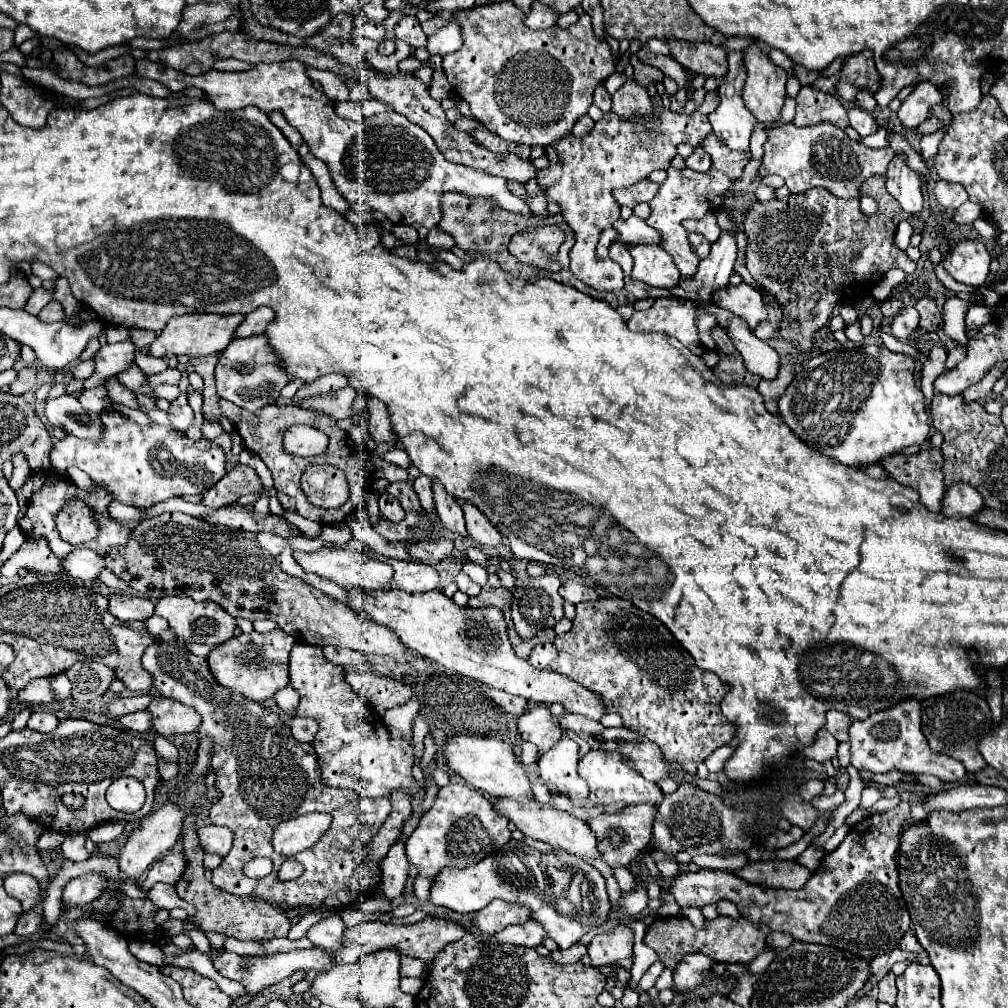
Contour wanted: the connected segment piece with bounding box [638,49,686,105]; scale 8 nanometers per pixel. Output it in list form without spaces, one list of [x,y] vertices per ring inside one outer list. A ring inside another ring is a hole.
[[[640,49],[640,51],[638,51],[638,59],[640,59],[642,63],[646,63],[646,65],[652,65],[652,67],[660,69],[666,77],[674,79],[674,81],[678,83],[676,99],[678,99],[678,103],[682,103],[682,105],[686,103],[686,89],[684,89],[684,85],[686,85],[686,71],[684,71],[684,67],[680,67],[680,65],[676,63],[676,59],[666,57],[666,55],[656,55],[656,53],[650,53],[650,51],[646,51],[646,49]]]

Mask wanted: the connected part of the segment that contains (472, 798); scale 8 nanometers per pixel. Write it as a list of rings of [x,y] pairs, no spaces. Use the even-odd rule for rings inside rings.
[[[450,783],[440,789],[432,809],[420,819],[418,827],[406,841],[406,857],[410,865],[418,869],[418,877],[414,881],[414,895],[418,899],[416,905],[406,903],[396,909],[392,909],[390,917],[403,918],[422,903],[428,901],[428,893],[432,887],[432,881],[436,873],[444,867],[456,867],[464,869],[468,865],[474,865],[482,861],[484,857],[492,855],[500,847],[504,847],[510,841],[510,829],[508,829],[508,817],[498,815],[492,809],[492,803],[482,797],[478,791],[462,785],[462,783]],[[450,837],[450,843],[448,843]]]

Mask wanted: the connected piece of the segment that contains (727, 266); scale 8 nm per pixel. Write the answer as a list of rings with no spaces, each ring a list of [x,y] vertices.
[[[722,233],[718,241],[710,247],[710,255],[700,261],[698,271],[692,279],[682,279],[670,293],[696,303],[710,301],[716,289],[728,287],[728,277],[734,271],[736,261],[736,241],[730,233]]]

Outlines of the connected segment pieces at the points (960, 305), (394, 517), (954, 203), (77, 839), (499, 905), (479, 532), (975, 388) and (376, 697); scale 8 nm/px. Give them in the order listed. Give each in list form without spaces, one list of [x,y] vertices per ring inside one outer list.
[[[950,297],[944,305],[944,333],[958,345],[966,345],[968,337],[966,337],[966,325],[964,325],[964,317],[968,307],[972,305],[972,301],[964,301],[960,297]]]
[[[382,493],[380,495],[380,511],[382,511],[382,517],[388,519],[388,521],[402,521],[406,511],[400,507],[400,503],[396,501],[396,497],[392,497],[390,493]]]
[[[936,181],[934,185],[934,195],[938,199],[938,203],[950,211],[958,209],[966,199],[968,199],[968,193],[966,189],[960,185],[960,183],[948,183],[948,181]]]
[[[68,835],[60,847],[64,857],[70,861],[86,861],[90,853],[84,849],[84,841],[86,841],[84,835]]]
[[[500,899],[492,901],[488,907],[480,909],[472,917],[472,925],[482,933],[482,935],[494,935],[502,931],[506,925],[512,923],[524,923],[530,919],[530,911],[524,907],[514,907],[508,905]]]
[[[464,503],[464,517],[466,517],[466,529],[468,535],[478,541],[480,545],[486,547],[496,547],[502,539],[502,535],[498,533],[498,529],[488,521],[488,517],[484,517],[484,513],[480,513],[480,509],[476,509],[476,505],[472,503]]]
[[[998,363],[998,365],[994,365],[992,369],[990,369],[990,373],[980,381],[980,383],[976,383],[976,385],[972,385],[972,387],[968,387],[964,393],[962,393],[962,397],[964,397],[964,403],[974,403],[974,401],[982,401],[984,397],[988,397],[990,393],[992,393],[992,385],[996,383],[996,379],[1000,379],[1000,373],[1004,371],[1004,363]]]
[[[347,670],[345,679],[350,683],[352,690],[362,697],[362,701],[374,705],[374,709],[380,715],[412,699],[412,689],[408,685],[394,681],[390,677],[374,675],[370,671]]]

